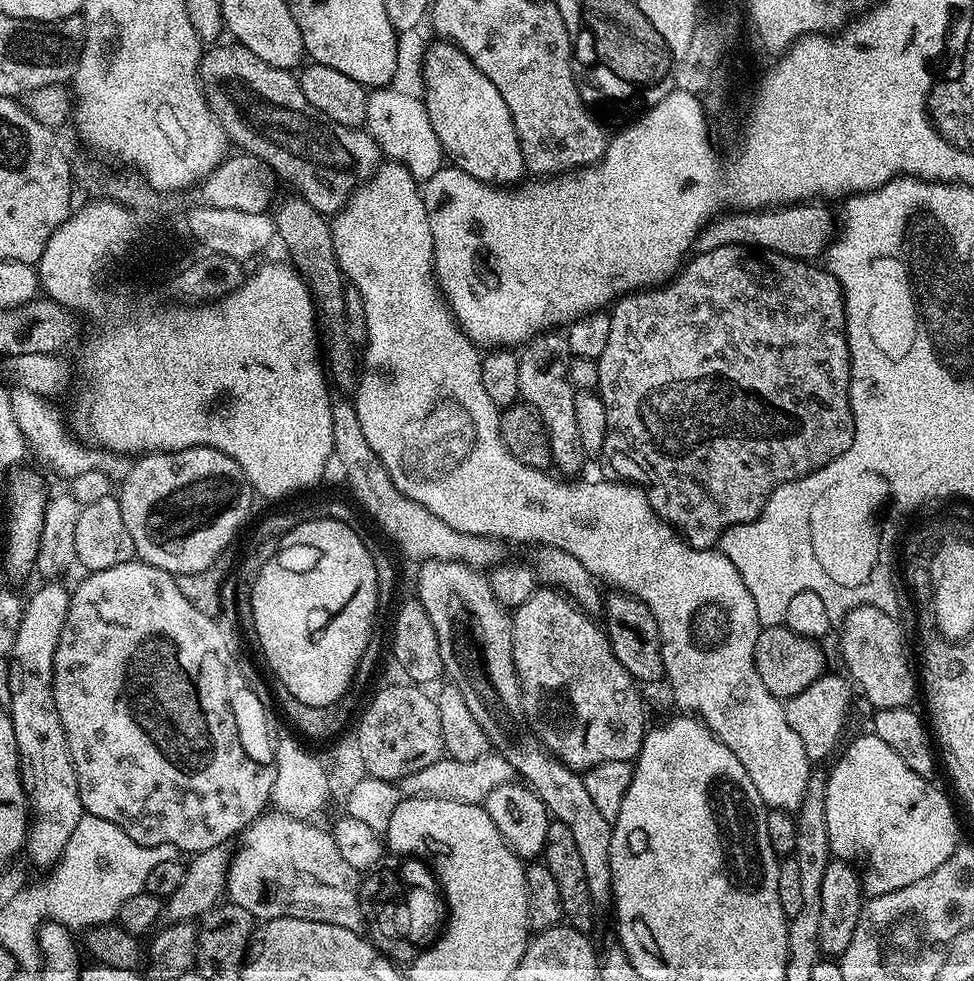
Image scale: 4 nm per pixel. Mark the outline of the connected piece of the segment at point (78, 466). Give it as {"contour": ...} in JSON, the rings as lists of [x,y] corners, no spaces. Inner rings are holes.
{"contour":[[[19,386],[11,389],[9,396],[10,410],[28,444],[29,453],[46,471],[58,478],[71,480],[84,472],[101,470],[107,474],[111,485],[120,487],[126,484],[126,474],[132,469],[132,464],[117,453],[105,453],[103,449],[75,438],[70,428],[67,428],[61,412],[51,405],[53,403],[47,397],[28,392]]]}

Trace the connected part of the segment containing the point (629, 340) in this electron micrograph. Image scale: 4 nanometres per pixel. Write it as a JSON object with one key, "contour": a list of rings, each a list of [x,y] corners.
{"contour":[[[734,244],[718,246],[709,252],[697,251],[663,286],[637,290],[619,297],[611,305],[606,346],[596,360],[598,395],[606,406],[603,455],[608,456],[613,470],[617,472],[615,475],[639,486],[656,515],[676,529],[692,548],[715,549],[727,528],[757,520],[778,486],[801,480],[811,472],[819,472],[850,450],[854,438],[852,403],[848,397],[852,381],[852,357],[848,354],[845,332],[844,291],[838,278],[827,267],[815,268],[815,263],[795,258],[777,259],[771,276],[754,257],[747,254],[752,255]]]}

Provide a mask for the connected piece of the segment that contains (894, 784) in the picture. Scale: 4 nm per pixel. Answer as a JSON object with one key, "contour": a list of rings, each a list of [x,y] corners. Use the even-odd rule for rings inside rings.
{"contour":[[[875,734],[867,735],[858,737],[853,742],[852,748],[846,749],[844,753],[842,753],[843,751],[839,753],[841,756],[840,761],[836,764],[836,772],[827,773],[828,789],[824,797],[826,798],[826,830],[830,838],[832,855],[837,860],[847,860],[858,866],[862,873],[864,891],[869,897],[873,897],[902,890],[902,886],[910,886],[914,882],[918,882],[918,878],[926,878],[926,874],[938,870],[938,866],[942,866],[942,862],[946,862],[946,858],[950,858],[950,854],[954,854],[954,850],[958,847],[958,840],[956,840],[956,816],[952,813],[952,804],[932,785],[933,781],[914,774],[914,770],[910,770],[910,766],[906,766],[906,762],[902,762],[902,758],[898,758],[898,754],[894,754],[894,750],[890,750],[890,746],[886,746],[886,742],[882,742]]]}

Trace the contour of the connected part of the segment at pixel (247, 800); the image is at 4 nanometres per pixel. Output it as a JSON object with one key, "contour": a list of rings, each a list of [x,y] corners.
{"contour":[[[139,558],[122,566],[110,566],[110,570],[89,572],[83,578],[85,580],[70,592],[66,622],[54,654],[52,693],[58,718],[68,739],[68,749],[74,762],[85,813],[106,818],[106,822],[114,822],[114,826],[126,830],[126,834],[134,838],[134,842],[148,848],[171,844],[173,849],[180,851],[181,848],[187,854],[195,854],[219,844],[228,844],[231,836],[232,839],[239,837],[269,807],[276,777],[276,757],[274,750],[246,750],[246,746],[228,744],[228,738],[242,738],[234,711],[234,698],[236,692],[246,691],[250,684],[236,669],[236,664],[228,653],[228,644],[222,640],[222,632],[216,625],[217,621],[211,616],[201,614],[199,610],[194,610],[194,606],[190,606],[190,602],[182,598],[182,590],[178,590],[176,577],[172,573],[145,564]]]}

